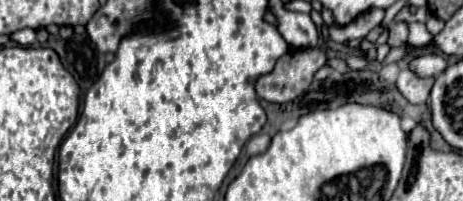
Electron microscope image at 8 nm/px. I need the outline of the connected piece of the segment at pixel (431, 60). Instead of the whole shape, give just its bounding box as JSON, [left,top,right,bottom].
[409,53,447,77]

